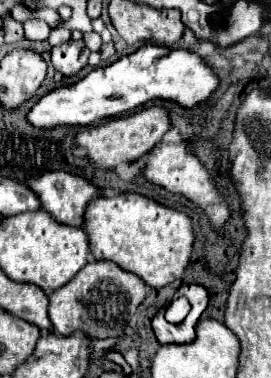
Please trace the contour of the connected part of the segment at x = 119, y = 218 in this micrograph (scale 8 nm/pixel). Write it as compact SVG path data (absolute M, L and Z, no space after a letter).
M130 192L92 200L86 210L84 228L96 260L110 260L128 272L136 272L150 288L162 288L184 276L196 240L190 216Z

